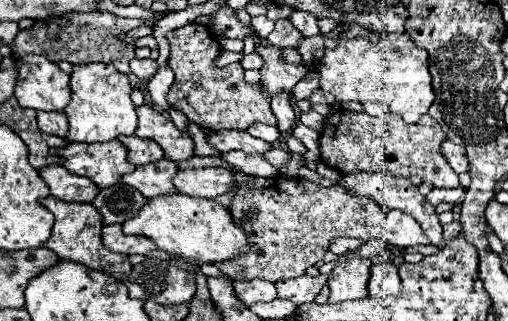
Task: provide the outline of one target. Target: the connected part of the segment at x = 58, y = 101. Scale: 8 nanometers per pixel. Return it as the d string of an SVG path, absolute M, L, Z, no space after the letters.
M24 56L16 62L16 100L22 108L64 110L70 102L70 76L46 56Z

